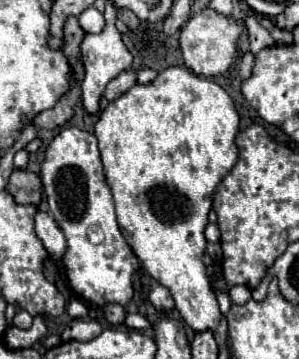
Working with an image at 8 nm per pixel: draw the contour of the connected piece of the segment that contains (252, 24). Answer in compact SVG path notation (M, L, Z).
M245 16L243 22L245 22L245 28L247 28L247 32L249 32L249 42L251 42L249 52L251 52L251 54L257 54L261 48L275 44L275 40L273 40L273 36L269 34L269 30L263 28L253 16Z

